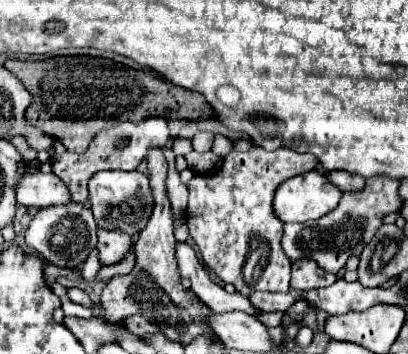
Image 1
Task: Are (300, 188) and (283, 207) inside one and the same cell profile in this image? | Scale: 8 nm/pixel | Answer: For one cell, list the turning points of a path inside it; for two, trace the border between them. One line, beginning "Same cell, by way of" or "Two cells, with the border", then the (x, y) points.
Same cell, by way of (296, 201)

